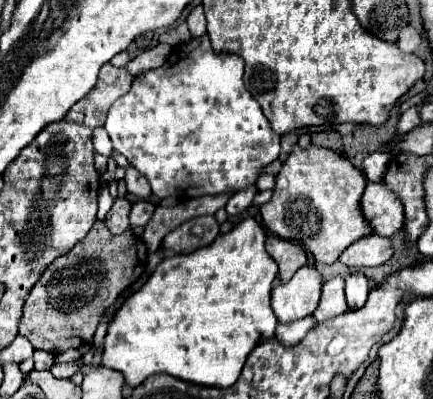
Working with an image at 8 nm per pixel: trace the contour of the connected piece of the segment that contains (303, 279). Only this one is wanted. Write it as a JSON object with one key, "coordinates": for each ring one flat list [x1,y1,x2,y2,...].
{"coordinates":[[304,265,288,283,280,283,272,291,272,309,280,323,290,323,312,315,318,307,322,291,322,275,316,267]]}

